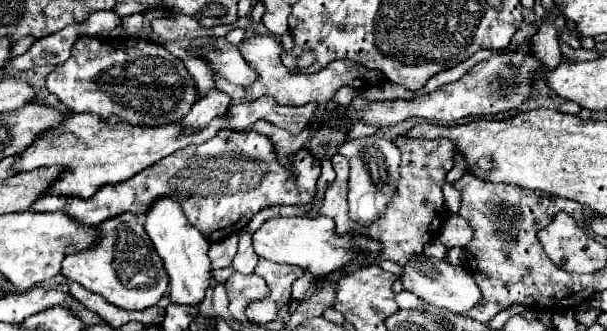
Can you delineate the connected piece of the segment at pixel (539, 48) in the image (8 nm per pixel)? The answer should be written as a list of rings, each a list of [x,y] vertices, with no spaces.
[[[554,16],[544,20],[538,34],[534,34],[530,38],[530,48],[532,48],[532,54],[538,60],[542,60],[546,70],[554,70],[556,66],[560,66],[562,52],[560,52],[560,46],[558,46],[556,28],[554,28]]]

